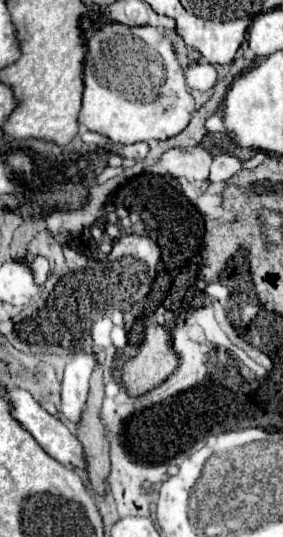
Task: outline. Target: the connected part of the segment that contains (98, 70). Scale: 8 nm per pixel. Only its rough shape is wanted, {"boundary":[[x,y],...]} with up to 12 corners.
{"boundary":[[97,26],[81,126],[119,144],[185,130],[195,100],[161,28]]}

